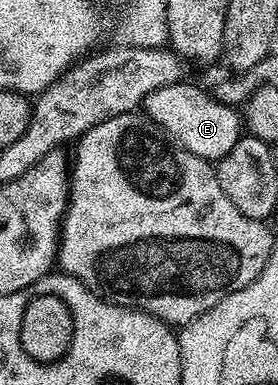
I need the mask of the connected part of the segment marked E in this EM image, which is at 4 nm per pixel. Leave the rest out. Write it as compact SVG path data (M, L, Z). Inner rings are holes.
M184 79L169 87L157 87L143 101L142 112L160 125L174 144L212 163L228 157L241 136L241 113L236 106L219 101L210 92L190 85Z

